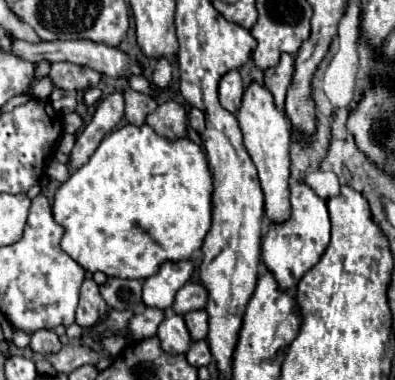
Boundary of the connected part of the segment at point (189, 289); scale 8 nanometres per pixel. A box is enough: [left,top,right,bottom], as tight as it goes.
[171,282,207,316]

